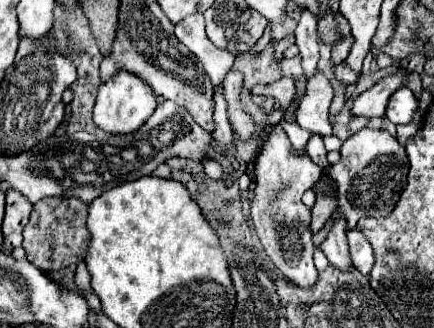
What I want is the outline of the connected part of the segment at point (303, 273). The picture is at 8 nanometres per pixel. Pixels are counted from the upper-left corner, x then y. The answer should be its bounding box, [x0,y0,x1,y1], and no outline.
[252,126,322,288]

